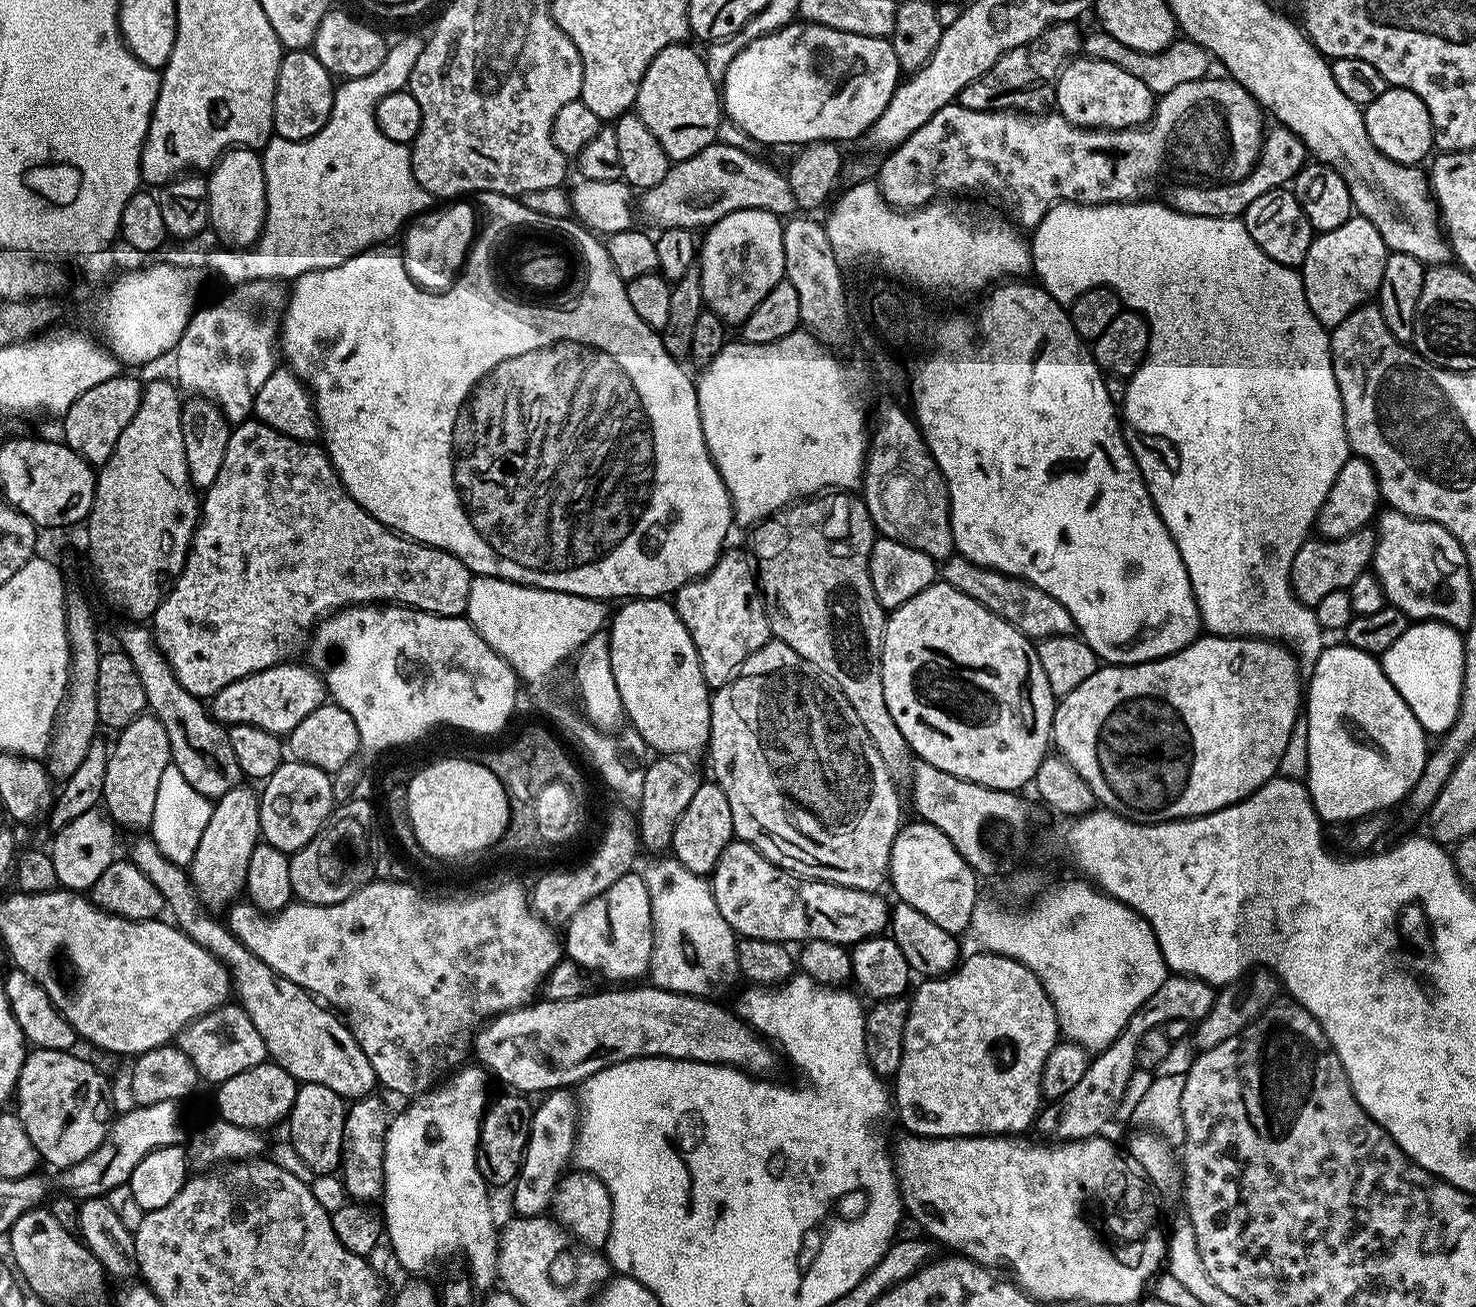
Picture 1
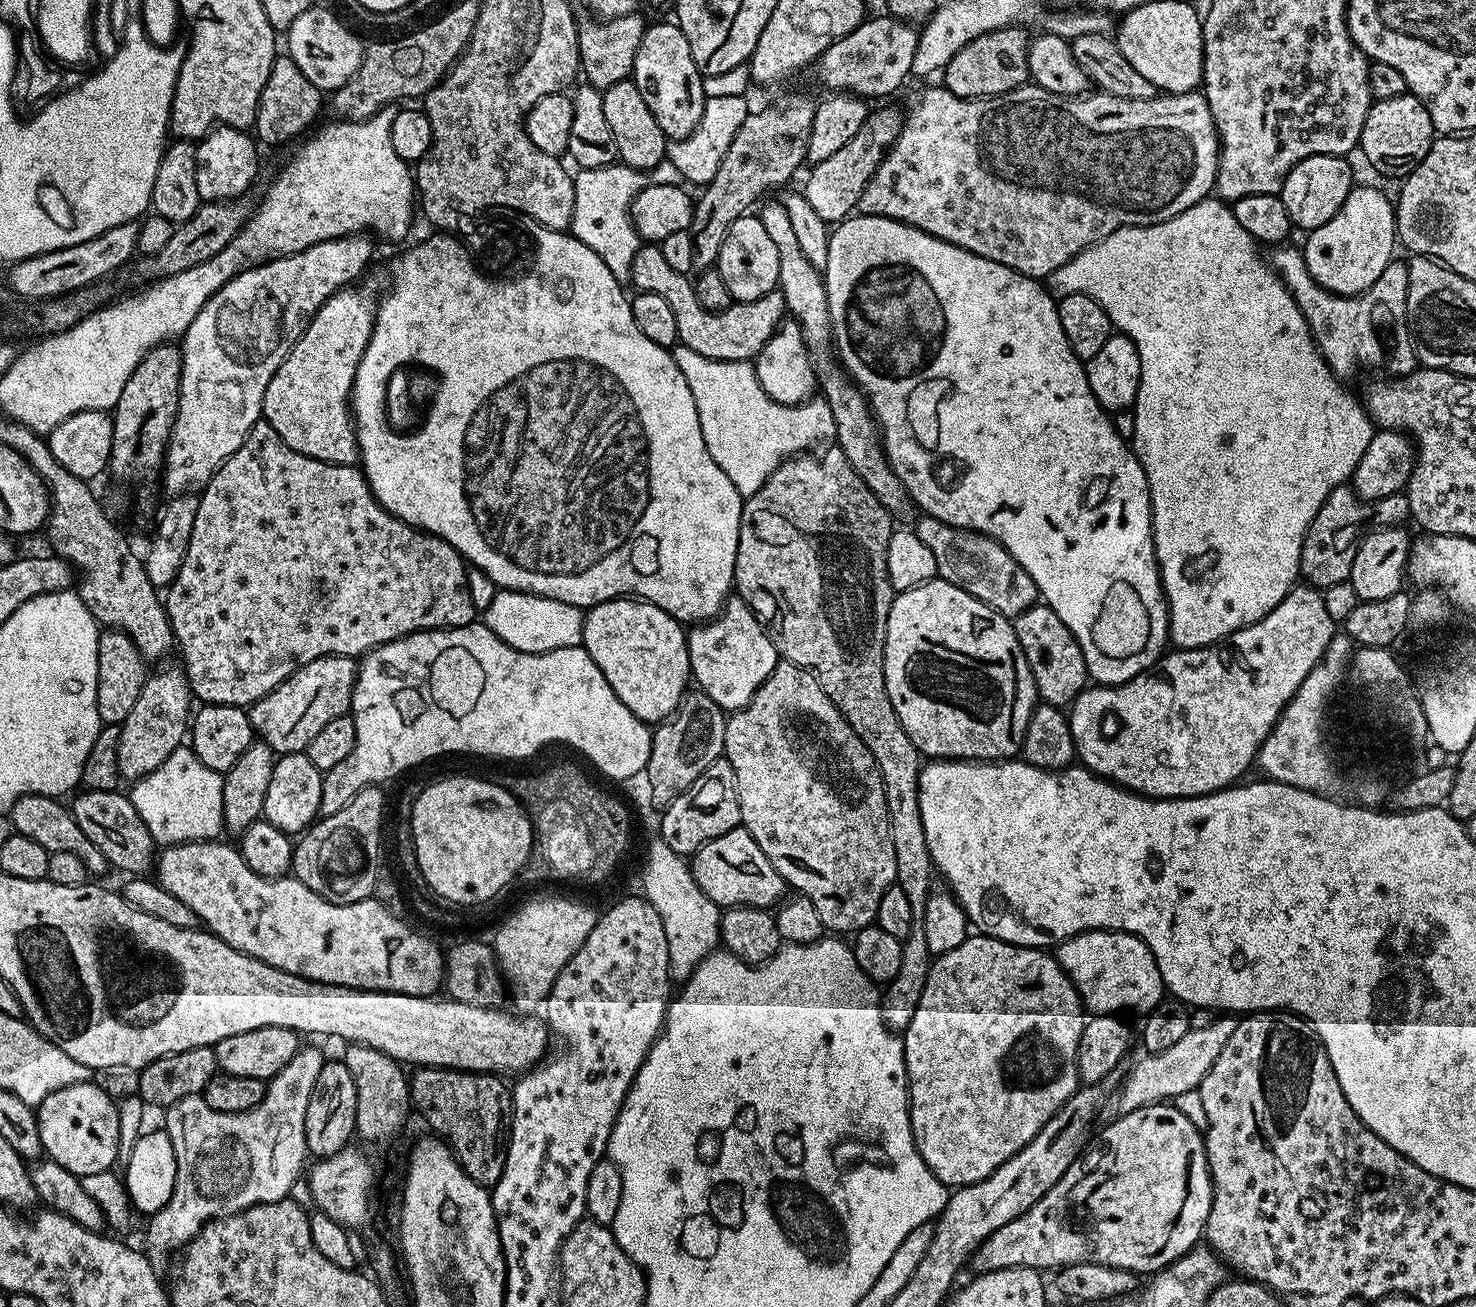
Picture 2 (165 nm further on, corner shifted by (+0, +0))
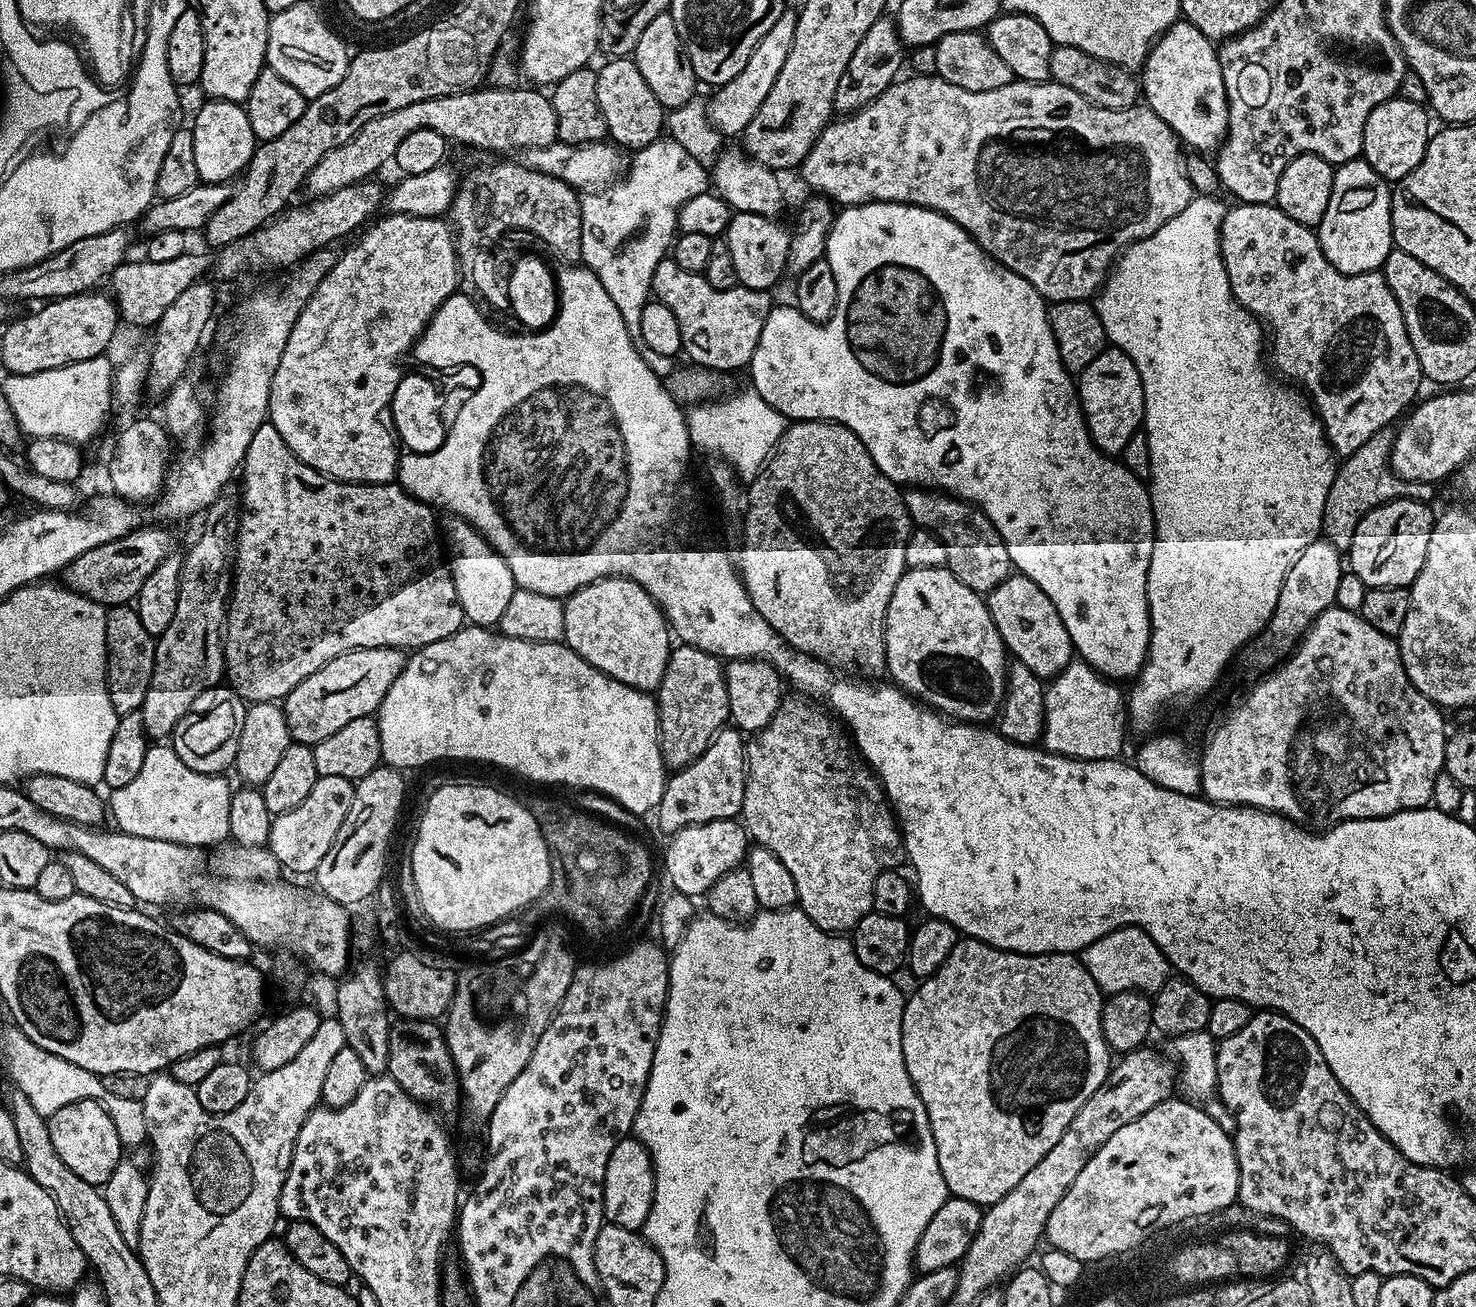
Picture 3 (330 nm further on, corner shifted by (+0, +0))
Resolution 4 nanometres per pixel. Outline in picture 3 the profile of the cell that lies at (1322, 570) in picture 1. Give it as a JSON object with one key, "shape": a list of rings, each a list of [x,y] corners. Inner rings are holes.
{"shape":[[[1391,427],[1383,428],[1374,433],[1358,450],[1339,461],[1338,471],[1330,486],[1330,494],[1326,494],[1324,507],[1323,539],[1329,540],[1335,548],[1346,550],[1350,542],[1354,542],[1354,530],[1358,530],[1358,522],[1370,510],[1395,500],[1420,500],[1431,505],[1438,491],[1437,485],[1419,484],[1404,480],[1397,472],[1392,471],[1392,443],[1396,437]]]}

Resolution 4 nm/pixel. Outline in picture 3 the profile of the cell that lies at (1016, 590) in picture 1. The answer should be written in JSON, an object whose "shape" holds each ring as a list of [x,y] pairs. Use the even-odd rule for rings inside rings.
{"shape":[[[909,487],[903,493],[904,505],[908,516],[912,519],[916,528],[925,528],[927,532],[933,532],[946,546],[946,567],[952,571],[954,578],[962,582],[962,586],[970,586],[970,590],[987,594],[995,590],[1007,576],[1013,575],[1014,565],[1010,554],[1006,550],[1003,540],[1000,539],[996,529],[992,527],[990,518],[975,504],[966,500],[957,500],[955,496],[949,496],[939,490]]]}

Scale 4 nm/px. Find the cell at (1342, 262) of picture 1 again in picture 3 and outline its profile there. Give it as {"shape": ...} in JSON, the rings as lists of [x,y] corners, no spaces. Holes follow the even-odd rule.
{"shape":[[[1357,158],[1354,160],[1347,160],[1346,163],[1339,165],[1339,167],[1337,167],[1335,169],[1335,171],[1334,171],[1334,186],[1330,190],[1330,206],[1326,206],[1326,214],[1322,214],[1322,222],[1320,223],[1320,225],[1318,225],[1318,239],[1320,241],[1320,248],[1326,254],[1326,258],[1328,259],[1328,261],[1331,264],[1333,264],[1335,266],[1335,268],[1337,268],[1337,270],[1339,272],[1341,272],[1342,274],[1362,274],[1363,272],[1374,272],[1374,271],[1383,269],[1384,260],[1386,257],[1389,256],[1389,254],[1392,253],[1392,249],[1394,247],[1394,245],[1392,243],[1392,188],[1390,187],[1389,181],[1383,180],[1382,177],[1379,176],[1379,174],[1376,173],[1376,171],[1374,171],[1374,169],[1368,165],[1367,160],[1365,160],[1363,158]]]}

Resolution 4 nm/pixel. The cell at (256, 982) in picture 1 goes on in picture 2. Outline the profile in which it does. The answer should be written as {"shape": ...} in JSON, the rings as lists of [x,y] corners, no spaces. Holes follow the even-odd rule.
{"shape":[[[88,789],[81,792],[70,803],[72,817],[82,827],[82,832],[86,838],[101,850],[109,865],[118,868],[130,876],[145,875],[153,867],[156,857],[156,843],[153,836],[142,822],[138,810],[134,809],[134,804],[129,795],[122,794],[123,791],[90,791]]]}

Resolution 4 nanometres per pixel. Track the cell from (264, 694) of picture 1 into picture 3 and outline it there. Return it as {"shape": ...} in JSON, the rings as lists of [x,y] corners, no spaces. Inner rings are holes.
{"shape":[[[355,648],[326,662],[322,670],[298,682],[298,686],[294,686],[294,690],[290,690],[290,694],[282,701],[286,726],[293,741],[311,746],[322,742],[322,738],[330,738],[330,734],[354,722],[354,718],[375,717],[382,706],[382,698],[386,698],[386,690],[390,690],[390,686],[394,686],[394,678],[402,674],[405,659],[405,653],[399,648]]]}

